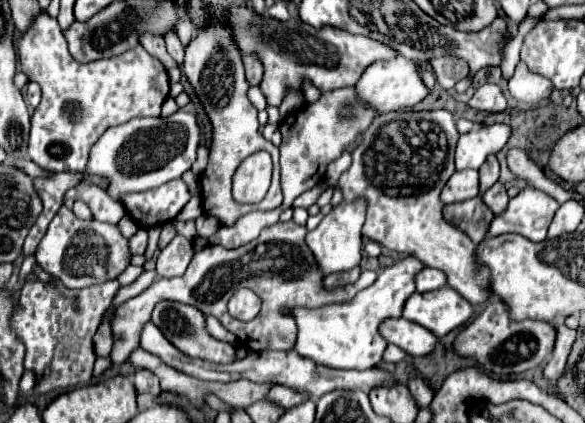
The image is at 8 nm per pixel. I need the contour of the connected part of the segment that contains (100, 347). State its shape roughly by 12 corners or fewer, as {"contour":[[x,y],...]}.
{"contour":[[102,320],[94,346],[98,356],[108,356],[112,350],[110,320]]}

